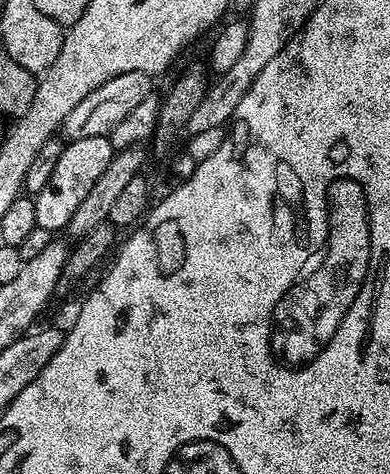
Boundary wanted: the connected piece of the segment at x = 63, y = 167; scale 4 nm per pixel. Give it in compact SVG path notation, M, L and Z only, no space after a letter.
M85 136L84 138L70 139L64 145L57 164L53 164L53 172L41 188L41 192L34 195L37 208L37 226L52 232L66 231L69 220L73 220L73 212L77 212L81 200L89 196L93 184L101 177L101 172L109 168L109 160L115 151L111 147L111 139L107 136Z

